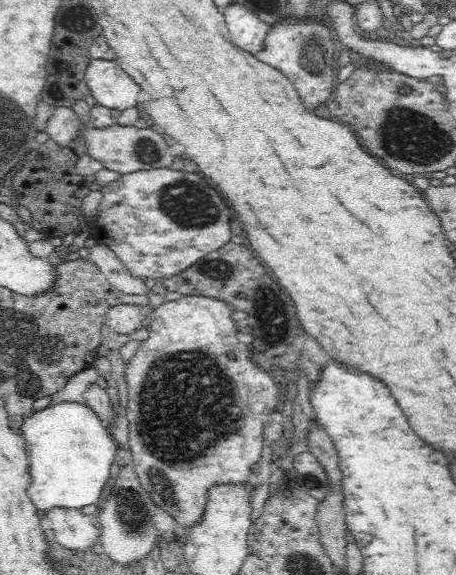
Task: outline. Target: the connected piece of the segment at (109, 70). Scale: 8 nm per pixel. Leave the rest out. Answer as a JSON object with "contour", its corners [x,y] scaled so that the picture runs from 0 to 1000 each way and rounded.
{"contour":[[[204,101],[182,122],[182,143],[213,183],[276,191],[303,186],[305,148],[272,129],[254,104]]]}

